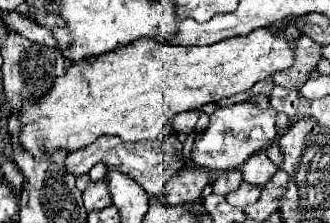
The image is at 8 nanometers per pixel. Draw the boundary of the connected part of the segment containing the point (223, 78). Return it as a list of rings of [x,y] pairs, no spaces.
[[[289,25],[281,35],[271,35],[267,29],[255,29],[243,37],[223,39],[205,47],[181,47],[171,43],[159,43],[157,39],[139,39],[115,53],[105,53],[93,57],[91,63],[73,63],[67,73],[55,79],[47,99],[39,99],[35,107],[23,111],[23,131],[21,145],[35,157],[43,151],[55,151],[63,147],[65,151],[77,151],[93,143],[99,135],[117,135],[123,141],[149,141],[155,139],[163,125],[171,121],[173,115],[181,111],[201,111],[205,105],[215,103],[223,97],[233,97],[237,93],[249,91],[257,81],[291,67],[293,63],[293,41],[301,33]]]

